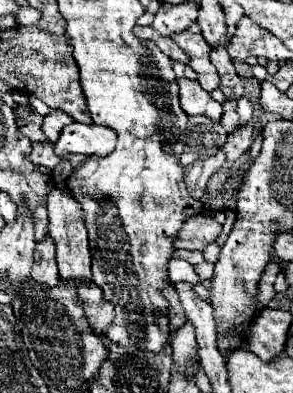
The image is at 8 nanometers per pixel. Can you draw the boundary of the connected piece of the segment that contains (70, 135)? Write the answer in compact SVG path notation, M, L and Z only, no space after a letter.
M70 123L64 127L56 155L64 157L70 153L82 153L86 157L104 157L116 147L116 131L102 125L80 125Z

